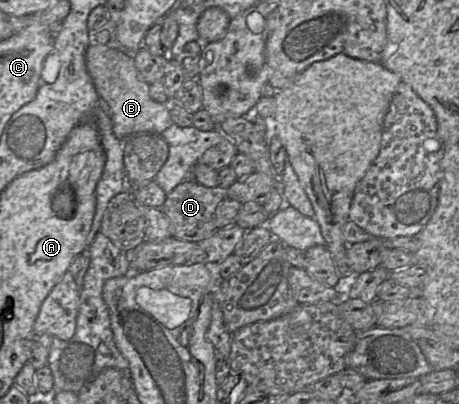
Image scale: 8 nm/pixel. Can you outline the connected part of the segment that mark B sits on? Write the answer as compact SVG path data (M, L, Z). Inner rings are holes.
M92 39L85 58L94 87L99 97L109 106L113 132L120 141L138 133L162 134L174 123L170 105L158 103L150 97L150 85L142 80L132 54L126 54L106 44L96 44Z

